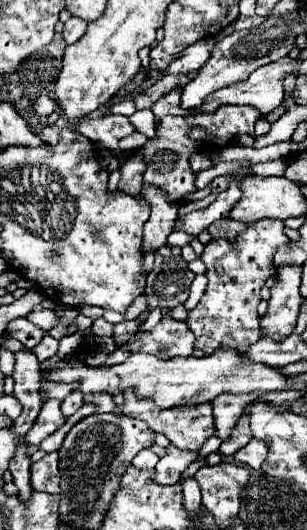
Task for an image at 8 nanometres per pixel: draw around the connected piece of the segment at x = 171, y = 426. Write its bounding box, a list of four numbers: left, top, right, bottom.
[122,390,214,450]

